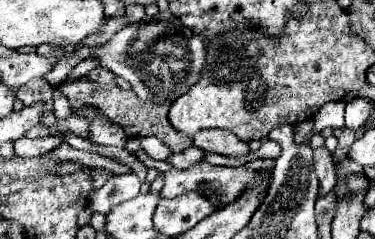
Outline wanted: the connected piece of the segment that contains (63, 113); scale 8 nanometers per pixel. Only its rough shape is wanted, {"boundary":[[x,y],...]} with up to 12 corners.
{"boundary":[[54,88],[54,114],[58,120],[72,116],[72,106],[68,98],[60,94],[60,88]]}

